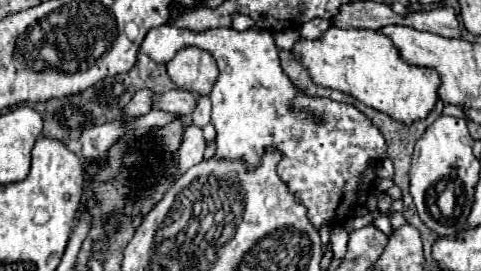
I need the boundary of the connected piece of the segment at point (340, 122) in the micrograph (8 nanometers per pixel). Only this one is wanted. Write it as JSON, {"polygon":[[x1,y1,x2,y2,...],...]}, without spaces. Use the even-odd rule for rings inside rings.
{"polygon":[[163,24,147,34,143,40,141,52,145,52,155,62,171,62,175,54,183,48,197,46,201,50,211,52,219,66,219,80,213,86,209,100,213,104,211,124,217,130,217,156,223,158,243,158,247,166,257,166,261,162,261,154,271,146,283,152,283,160,279,162,279,176,289,186,289,190,307,206,307,216,319,228,321,224,341,224,355,210,355,192,357,182,369,160,379,162,385,154,385,140,381,132,371,124,371,120,361,114,357,108,349,104,339,104,319,96,307,96,299,92,279,64,279,48,275,44,273,32,247,28,243,32,235,28,211,28,203,32,193,32,187,28,177,28,171,24],[315,118,323,118,321,124]]}

